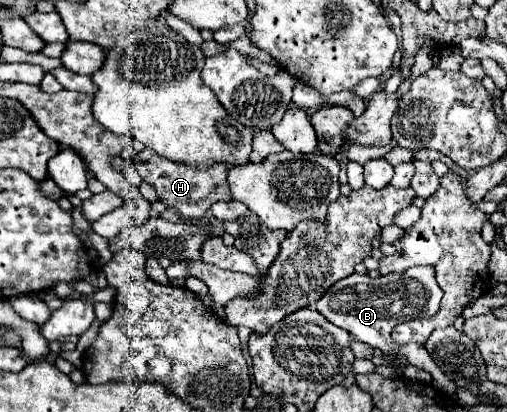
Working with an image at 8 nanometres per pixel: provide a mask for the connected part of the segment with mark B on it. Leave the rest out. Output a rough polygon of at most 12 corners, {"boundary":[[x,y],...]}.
{"boundary":[[432,267],[340,279],[316,311],[354,339],[434,371],[424,345],[390,331],[432,317]]}

